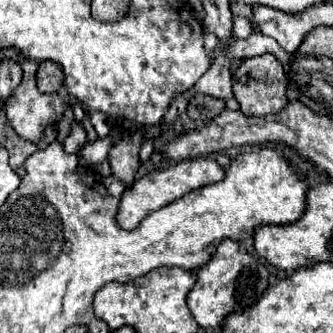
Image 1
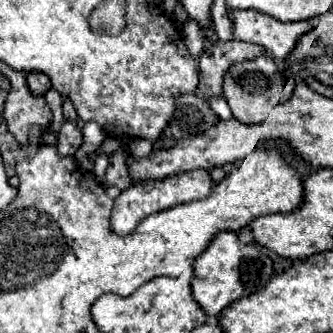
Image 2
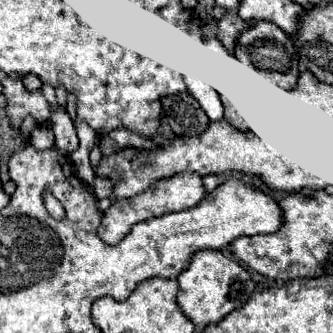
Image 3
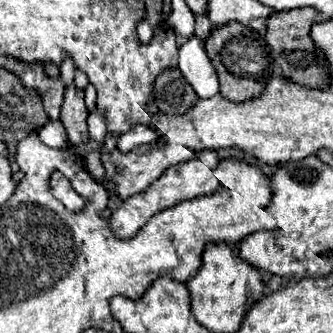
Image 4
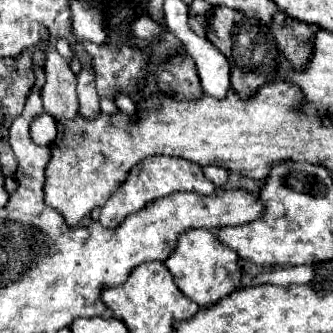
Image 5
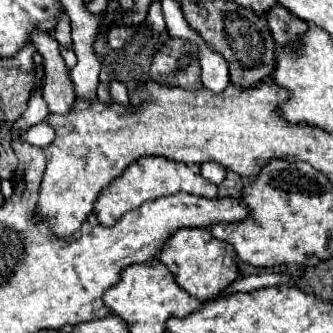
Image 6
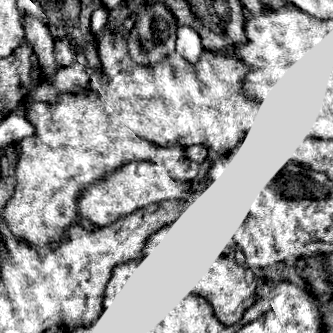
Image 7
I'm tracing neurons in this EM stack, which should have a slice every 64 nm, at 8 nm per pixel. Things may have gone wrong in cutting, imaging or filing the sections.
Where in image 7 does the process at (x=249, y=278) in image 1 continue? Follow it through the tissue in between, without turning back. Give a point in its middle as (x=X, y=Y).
(x=233, y=291)

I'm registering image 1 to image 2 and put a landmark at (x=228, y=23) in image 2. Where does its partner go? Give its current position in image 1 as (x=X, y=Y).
(x=240, y=15)

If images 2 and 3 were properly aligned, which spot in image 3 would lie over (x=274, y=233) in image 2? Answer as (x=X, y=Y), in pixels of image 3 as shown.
(x=261, y=253)

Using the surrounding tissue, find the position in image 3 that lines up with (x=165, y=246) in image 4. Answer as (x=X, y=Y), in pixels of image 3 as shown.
(x=147, y=250)

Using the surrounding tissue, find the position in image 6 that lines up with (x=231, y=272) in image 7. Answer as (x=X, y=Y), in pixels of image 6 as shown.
(x=202, y=242)

